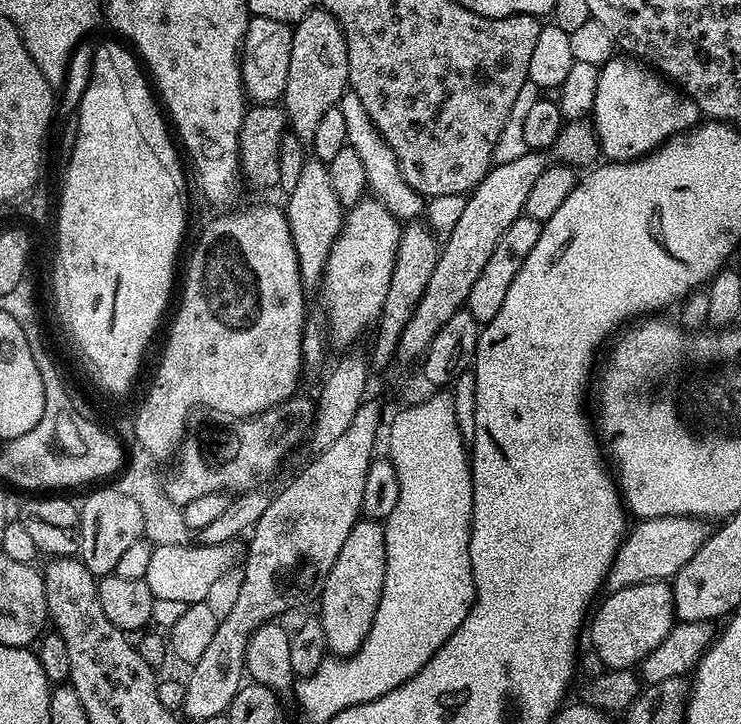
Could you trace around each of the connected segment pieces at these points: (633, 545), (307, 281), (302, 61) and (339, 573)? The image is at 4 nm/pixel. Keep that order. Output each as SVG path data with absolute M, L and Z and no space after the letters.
M659 516L636 522L633 528L631 525L627 529L614 562L608 568L607 591L617 592L626 584L641 584L651 580L671 581L678 570L682 570L682 566L694 558L709 534L709 525L699 516Z
M315 158L305 159L302 175L294 190L287 193L286 215L290 226L290 238L294 238L294 250L298 254L298 270L305 289L316 290L324 279L324 267L330 258L330 250L344 225L346 209L338 202L334 186L330 183L330 174L325 161Z
M323 6L312 8L292 28L292 45L290 46L290 71L286 73L286 90L282 97L282 107L287 127L291 135L305 142L314 138L326 110L337 107L341 103L344 92L349 91L348 55L346 54L346 38L340 24Z
M361 518L356 521L350 534L346 534L346 542L342 542L342 550L338 550L338 558L334 558L334 566L330 566L330 574L318 597L318 615L322 630L326 630L328 650L333 657L353 656L370 634L378 602L382 598L385 574L384 525L380 520Z

